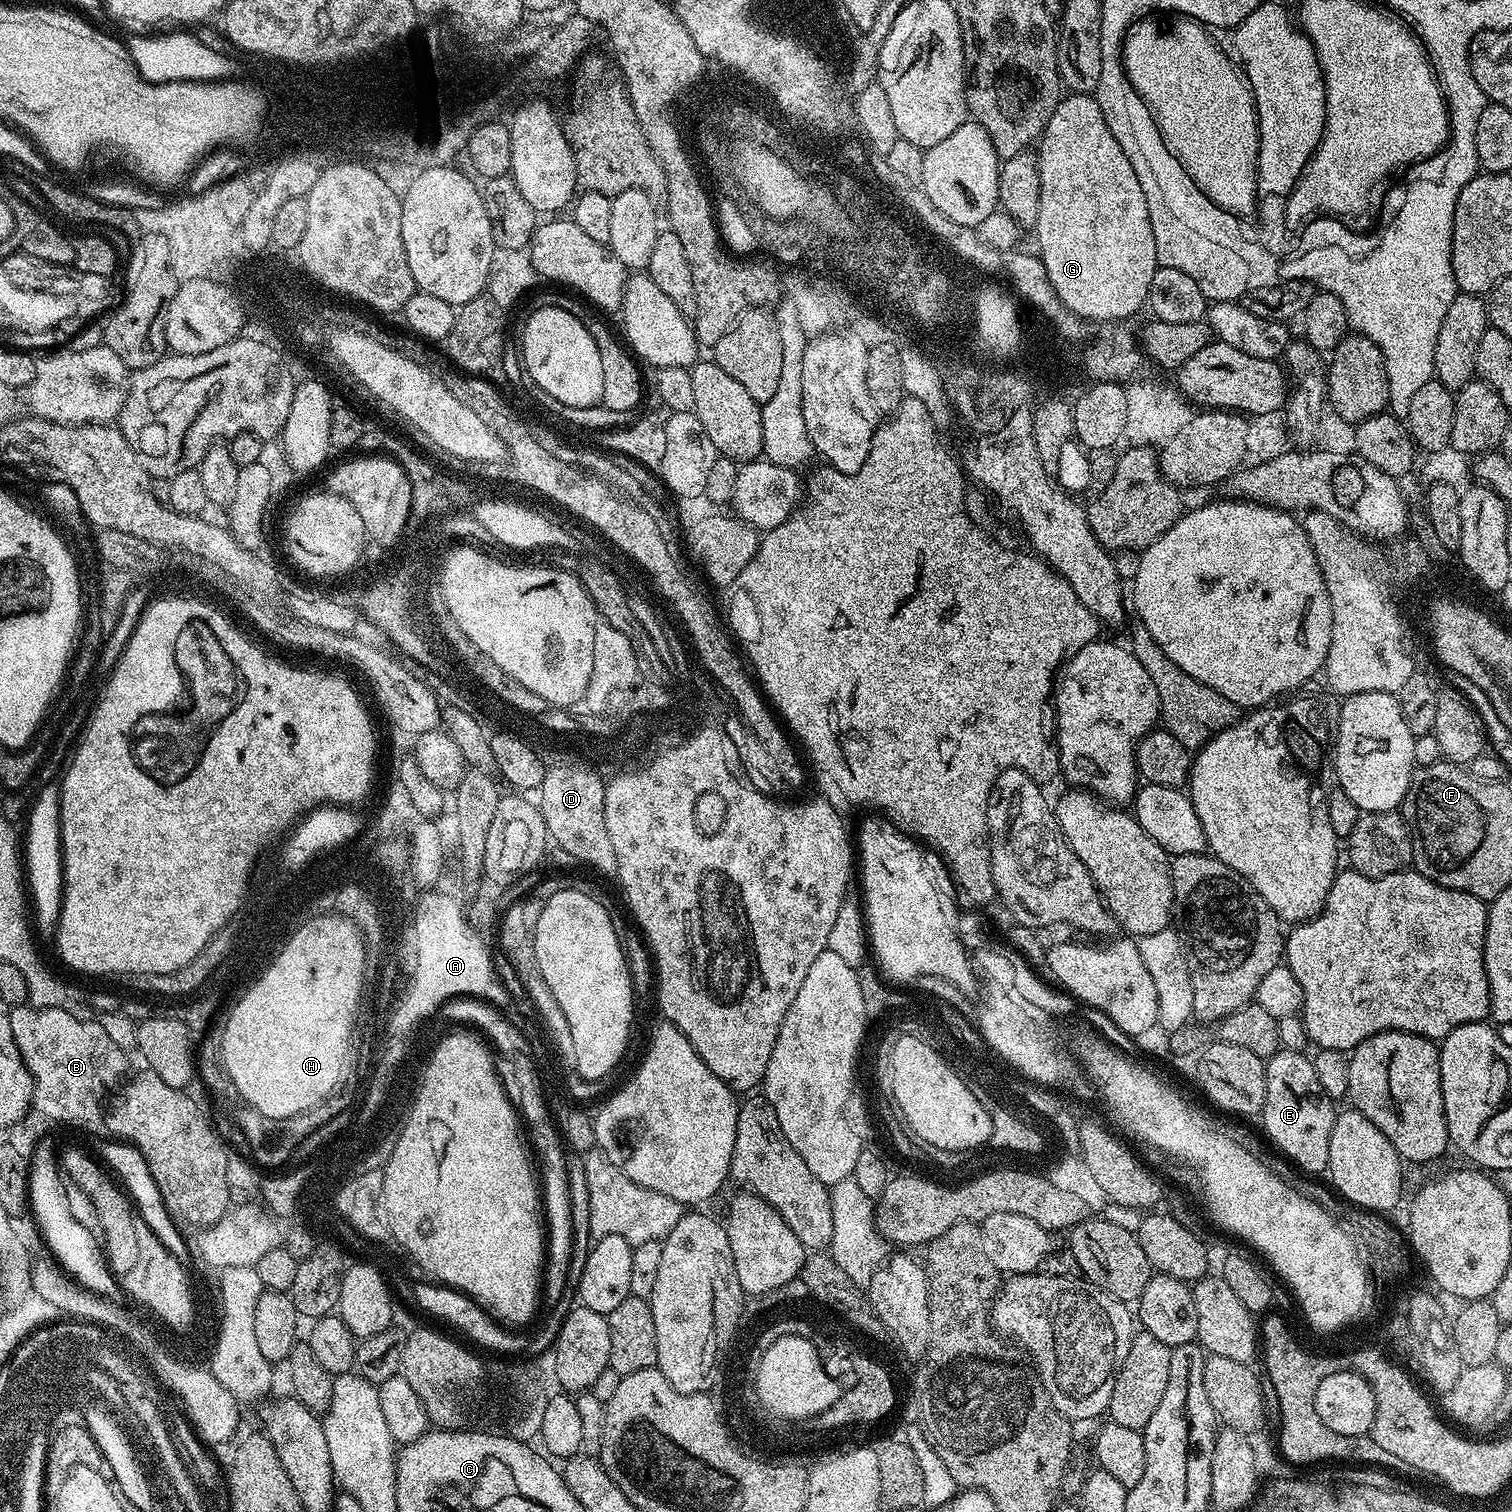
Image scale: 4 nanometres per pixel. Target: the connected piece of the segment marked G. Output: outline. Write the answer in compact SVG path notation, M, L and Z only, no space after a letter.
M1068 94L1058 102L1038 141L1038 174L1042 178L1042 198L1038 198L1034 235L1050 286L1054 286L1061 302L1084 320L1127 321L1127 316L1148 303L1150 281L1158 267L1154 226L1150 226L1150 210L1138 174L1134 174L1130 158L1122 154L1122 146L1110 134L1095 95Z

